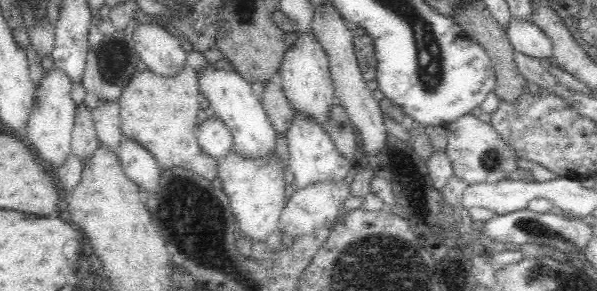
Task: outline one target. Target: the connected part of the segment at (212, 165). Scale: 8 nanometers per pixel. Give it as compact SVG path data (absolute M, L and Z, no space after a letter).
M186 65L184 70L173 77L160 77L160 75L156 75L156 73L148 70L136 71L135 75L132 76L124 87L118 101L123 137L136 141L146 151L150 152L154 159L156 159L158 168L161 171L182 167L209 181L217 178L217 160L202 152L194 136L194 130L196 130L198 124L196 116L198 110L205 103L199 92L197 72L189 65Z

